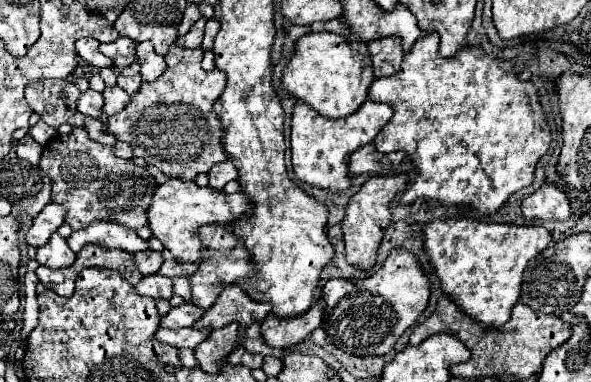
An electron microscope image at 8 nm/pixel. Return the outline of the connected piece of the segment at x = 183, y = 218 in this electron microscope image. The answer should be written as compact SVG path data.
M169 178L165 184L155 188L151 196L151 206L147 210L147 222L157 240L179 260L179 262L199 262L201 242L197 238L197 228L209 222L227 226L243 214L251 212L251 202L245 194L225 194L215 188L201 188L193 180L185 182L179 178Z

